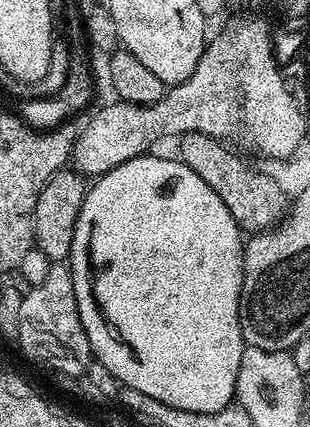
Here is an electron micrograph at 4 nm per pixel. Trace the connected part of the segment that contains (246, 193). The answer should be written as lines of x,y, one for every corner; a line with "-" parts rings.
199,132
182,134
180,142
179,161
187,168
191,168
191,172
195,172
195,176
199,176
199,180
203,180
203,184
207,184
207,188
211,188
219,196
219,200
223,200
223,204
227,204
231,216
242,231
267,230
278,225
286,217
291,206
291,198
277,183
272,173
260,174
259,171
252,170
239,155
232,154
225,147
228,145
222,139
213,138
209,134

